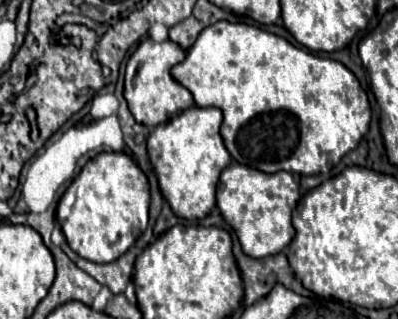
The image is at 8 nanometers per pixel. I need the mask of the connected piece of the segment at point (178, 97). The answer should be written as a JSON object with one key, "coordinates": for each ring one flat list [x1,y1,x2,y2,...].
{"coordinates":[[151,37,141,41,135,53,127,61,127,73,125,73,125,99,129,103,129,109,133,117,143,123,145,127,155,127,159,123,165,123,167,119,179,115,181,111,195,105,193,95,189,89,185,89,179,81,173,79,171,67,181,63,185,59,187,51,179,47,177,43,167,41,153,41]]}

